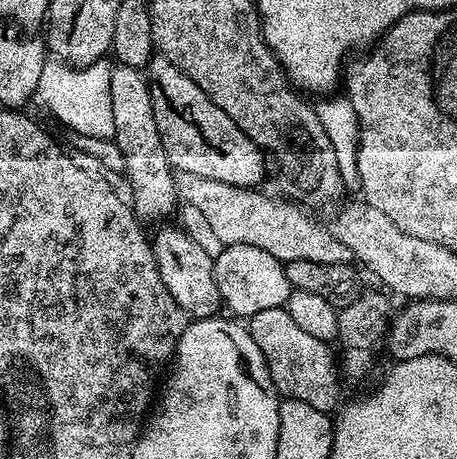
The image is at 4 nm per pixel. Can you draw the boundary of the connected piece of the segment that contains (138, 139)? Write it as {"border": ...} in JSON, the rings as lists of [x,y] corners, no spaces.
{"border":[[[115,65],[110,78],[110,96],[115,126],[114,139],[126,158],[128,168],[124,173],[125,179],[128,179],[131,192],[137,196],[134,211],[140,218],[168,216],[178,205],[177,189],[173,169],[166,158],[161,135],[154,122],[147,79],[137,68]]]}

